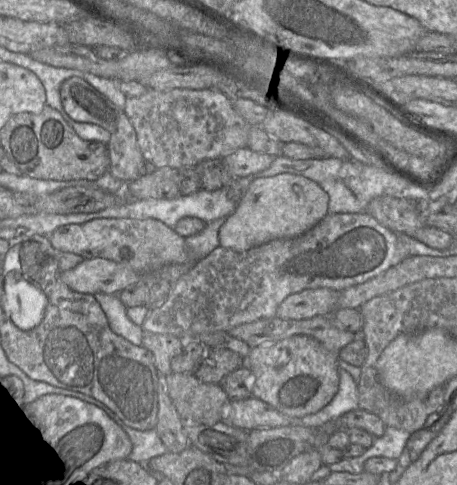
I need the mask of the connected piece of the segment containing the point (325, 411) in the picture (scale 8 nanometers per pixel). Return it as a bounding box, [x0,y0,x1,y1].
[301,368,359,428]

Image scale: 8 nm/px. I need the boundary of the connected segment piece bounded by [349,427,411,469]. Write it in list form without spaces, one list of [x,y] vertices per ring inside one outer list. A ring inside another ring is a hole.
[[[386,427],[385,432],[380,437],[375,437],[372,446],[356,459],[349,459],[353,467],[363,469],[364,463],[372,457],[387,457],[398,459],[406,448],[407,441],[411,433],[395,427]]]

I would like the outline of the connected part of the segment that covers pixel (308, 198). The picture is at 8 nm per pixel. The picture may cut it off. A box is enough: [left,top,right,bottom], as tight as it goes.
[219,173,329,252]

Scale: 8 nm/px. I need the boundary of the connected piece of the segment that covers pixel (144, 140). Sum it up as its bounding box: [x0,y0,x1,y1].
[124,89,251,169]

